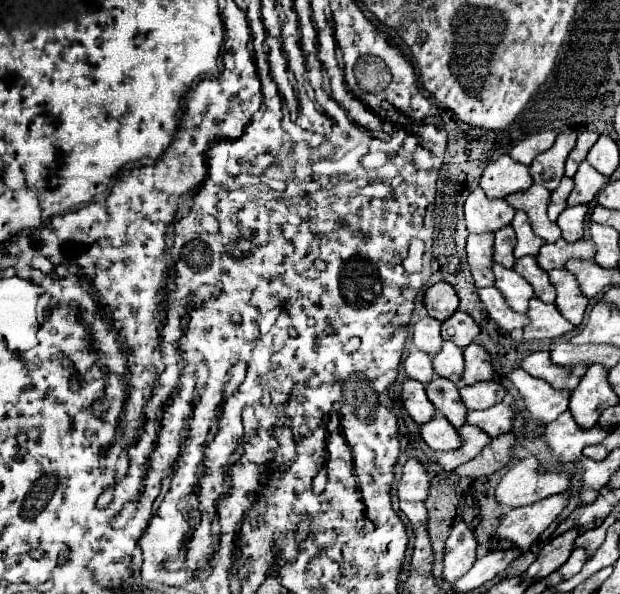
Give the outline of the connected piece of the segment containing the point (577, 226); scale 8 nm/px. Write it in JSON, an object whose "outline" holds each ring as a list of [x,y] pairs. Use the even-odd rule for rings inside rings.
{"outline":[[[574,205],[574,207],[568,207],[566,211],[560,213],[558,217],[558,227],[562,229],[562,237],[568,241],[568,243],[574,243],[578,239],[582,239],[584,235],[584,217],[586,217],[586,211],[588,207],[586,205]]]}

